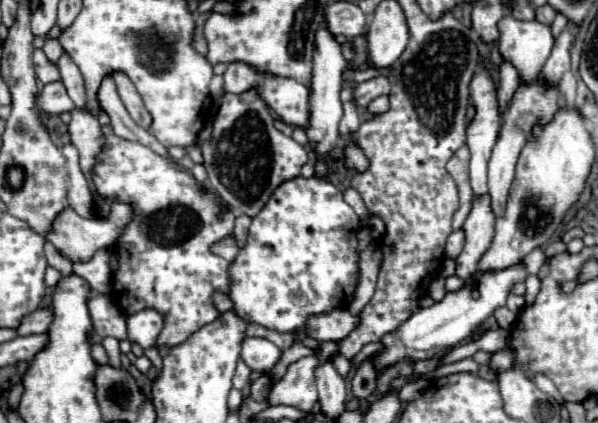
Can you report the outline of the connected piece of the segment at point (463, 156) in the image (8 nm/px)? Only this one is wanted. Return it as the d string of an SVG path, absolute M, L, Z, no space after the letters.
M462 146L450 160L448 160L448 172L458 184L458 196L460 196L460 208L454 214L452 228L460 230L462 222L466 220L470 206L472 206L472 190L470 190L470 172L468 172L468 162L470 162L470 152L468 146Z

